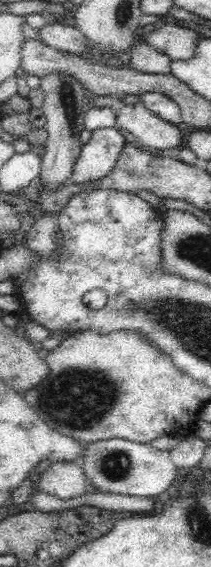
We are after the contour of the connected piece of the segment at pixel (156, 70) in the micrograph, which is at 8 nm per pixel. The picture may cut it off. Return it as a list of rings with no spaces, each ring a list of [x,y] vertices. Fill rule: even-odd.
[[[144,40],[139,45],[133,46],[126,57],[127,65],[147,74],[171,74],[169,56],[150,48]]]

